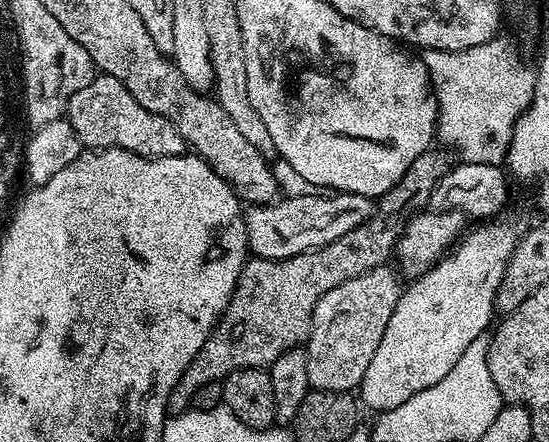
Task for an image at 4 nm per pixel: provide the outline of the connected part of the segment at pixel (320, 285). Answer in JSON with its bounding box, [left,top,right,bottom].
[168,150,447,414]

